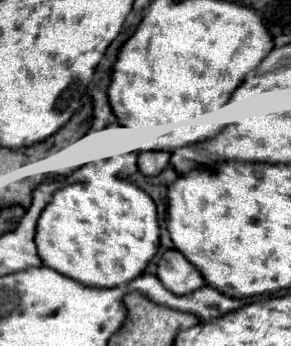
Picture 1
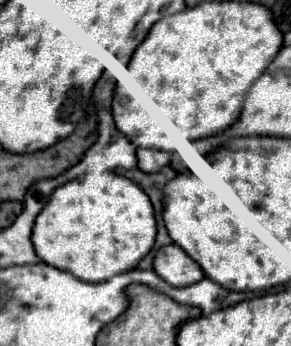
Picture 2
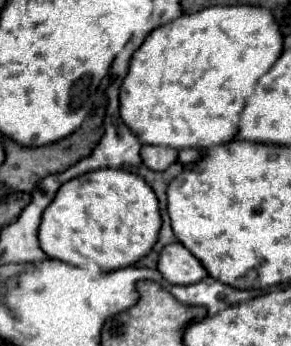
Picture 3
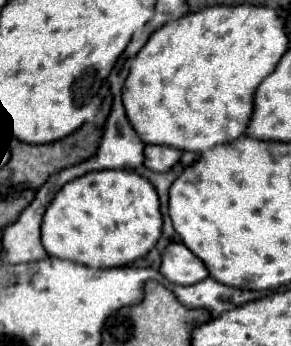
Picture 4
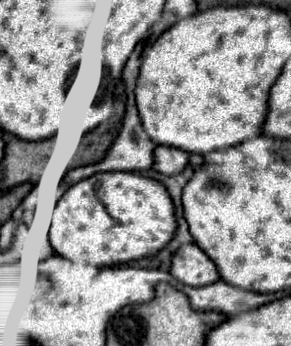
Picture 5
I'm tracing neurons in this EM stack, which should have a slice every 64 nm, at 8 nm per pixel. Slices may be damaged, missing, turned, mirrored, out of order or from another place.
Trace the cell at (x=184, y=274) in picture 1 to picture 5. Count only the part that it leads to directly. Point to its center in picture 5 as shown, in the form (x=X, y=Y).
(x=192, y=266)

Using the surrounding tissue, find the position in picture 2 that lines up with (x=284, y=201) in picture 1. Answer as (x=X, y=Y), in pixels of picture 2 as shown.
(x=287, y=182)

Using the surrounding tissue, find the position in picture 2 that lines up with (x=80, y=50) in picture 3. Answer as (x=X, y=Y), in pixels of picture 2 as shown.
(x=76, y=55)

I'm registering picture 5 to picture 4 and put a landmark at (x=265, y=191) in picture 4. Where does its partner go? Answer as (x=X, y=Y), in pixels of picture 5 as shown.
(x=275, y=193)

